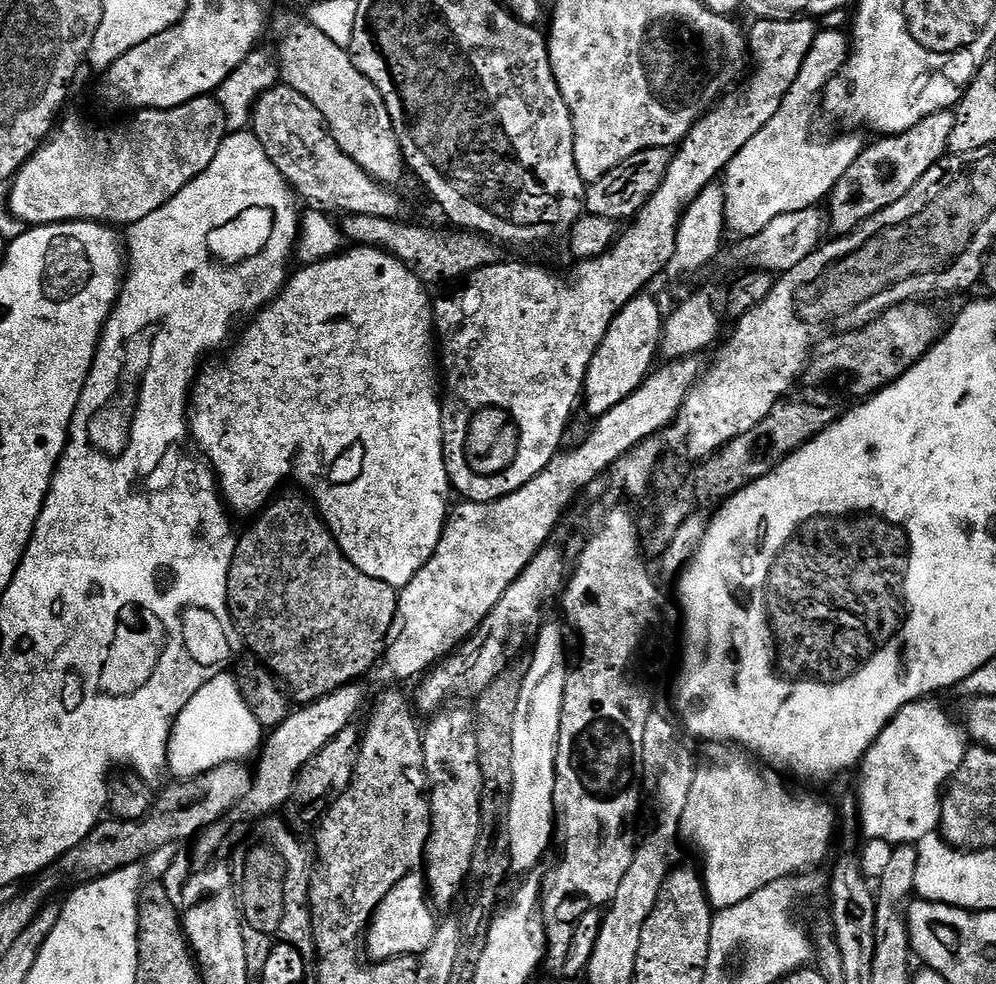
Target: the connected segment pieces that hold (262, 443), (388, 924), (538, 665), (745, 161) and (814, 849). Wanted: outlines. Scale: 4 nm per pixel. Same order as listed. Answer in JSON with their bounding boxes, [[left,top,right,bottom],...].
[[190,246,450,590],[364,873,438,963],[504,636,569,872],[722,30,866,238],[680,746,838,910]]

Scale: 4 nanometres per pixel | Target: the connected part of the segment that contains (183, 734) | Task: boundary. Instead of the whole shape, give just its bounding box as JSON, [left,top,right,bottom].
[167,674,262,780]

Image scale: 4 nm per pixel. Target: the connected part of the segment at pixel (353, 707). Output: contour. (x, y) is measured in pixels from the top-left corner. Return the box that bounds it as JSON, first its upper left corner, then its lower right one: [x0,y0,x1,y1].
[239,682,364,818]

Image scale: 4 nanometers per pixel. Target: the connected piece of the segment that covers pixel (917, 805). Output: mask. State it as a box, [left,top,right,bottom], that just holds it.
[858,698,970,846]

